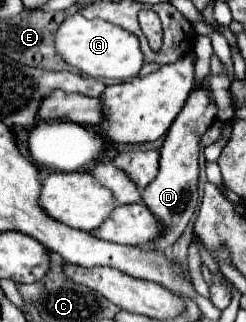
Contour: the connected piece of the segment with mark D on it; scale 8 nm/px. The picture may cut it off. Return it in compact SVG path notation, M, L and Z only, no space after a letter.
M203 80L199 86L193 88L193 92L189 94L189 100L185 102L185 108L181 110L181 116L177 116L177 120L167 132L165 144L161 148L161 158L159 158L159 174L141 194L147 208L165 224L163 236L153 244L155 250L165 250L169 244L173 244L183 234L183 230L187 228L197 208L201 138L211 128L211 124L217 120L217 106L211 104L211 100L213 98L211 98L207 80Z

